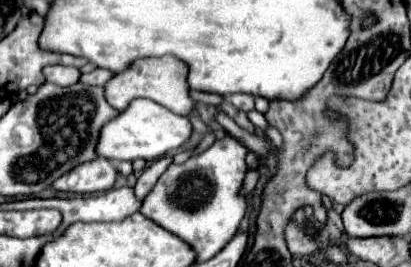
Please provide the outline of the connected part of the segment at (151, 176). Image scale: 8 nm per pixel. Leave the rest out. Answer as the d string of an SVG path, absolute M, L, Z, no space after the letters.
M170 155L158 159L158 161L154 161L154 163L150 163L150 165L144 169L144 173L138 177L138 183L136 183L136 187L134 187L134 195L136 195L138 199L144 199L144 197L148 195L148 191L154 187L154 183L158 181L158 177L166 171L166 167L168 167L170 163L172 163L172 157L170 157Z

